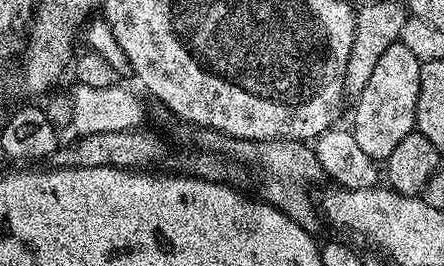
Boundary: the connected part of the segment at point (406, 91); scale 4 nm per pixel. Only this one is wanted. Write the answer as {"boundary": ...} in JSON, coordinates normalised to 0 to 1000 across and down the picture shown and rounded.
{"boundary":[[[901,162],[876,173],[858,218],[849,218],[849,248],[840,248],[840,278],[831,308],[822,308],[822,338],[809,350],[800,391],[800,470],[795,492],[804,519],[804,549],[831,579],[847,609],[869,605],[876,579],[885,579],[894,534],[912,519],[923,496],[935,492],[935,417],[939,414],[939,353],[948,323],[948,263],[944,259],[946,229],[930,218],[928,195]]]}

